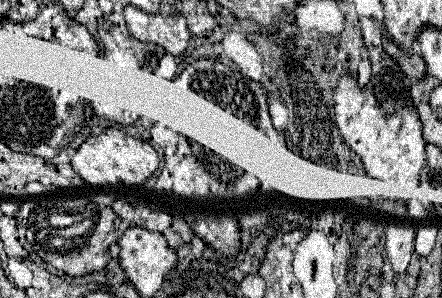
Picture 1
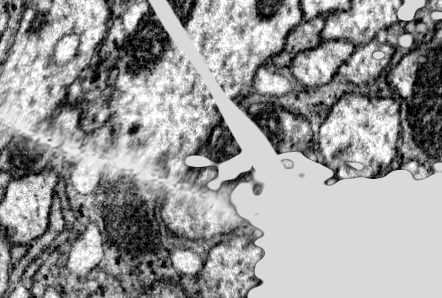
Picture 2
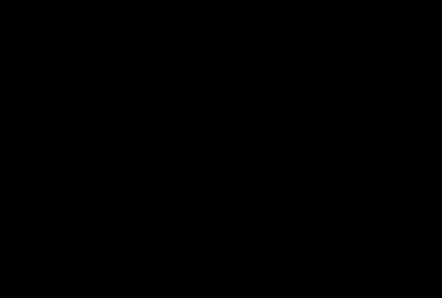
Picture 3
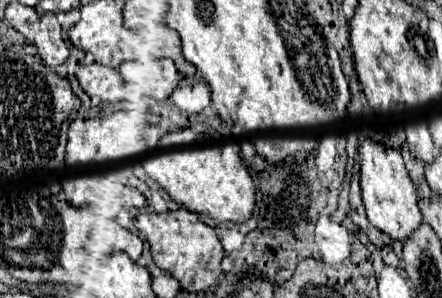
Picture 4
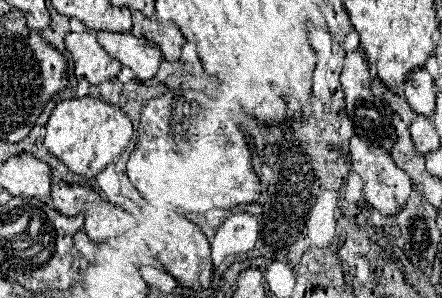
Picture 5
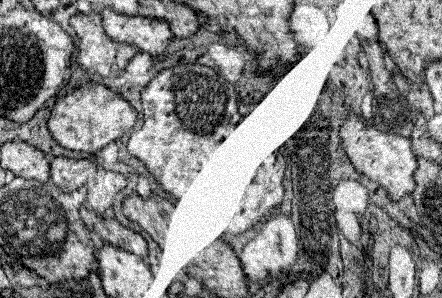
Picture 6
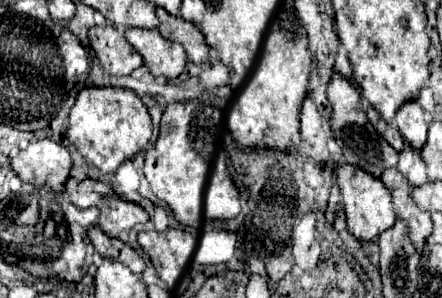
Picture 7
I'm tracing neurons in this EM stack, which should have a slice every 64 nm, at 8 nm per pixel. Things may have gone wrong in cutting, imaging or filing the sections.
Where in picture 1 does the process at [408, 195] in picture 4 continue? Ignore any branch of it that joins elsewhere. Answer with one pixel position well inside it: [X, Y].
[393, 150]

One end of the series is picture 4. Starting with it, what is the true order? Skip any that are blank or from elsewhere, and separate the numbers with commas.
4, 2, 7, 5, 6, 1

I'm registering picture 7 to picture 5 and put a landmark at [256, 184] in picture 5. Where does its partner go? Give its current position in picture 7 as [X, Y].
[237, 193]

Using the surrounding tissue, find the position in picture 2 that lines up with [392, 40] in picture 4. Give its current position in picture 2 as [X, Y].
[62, 29]

